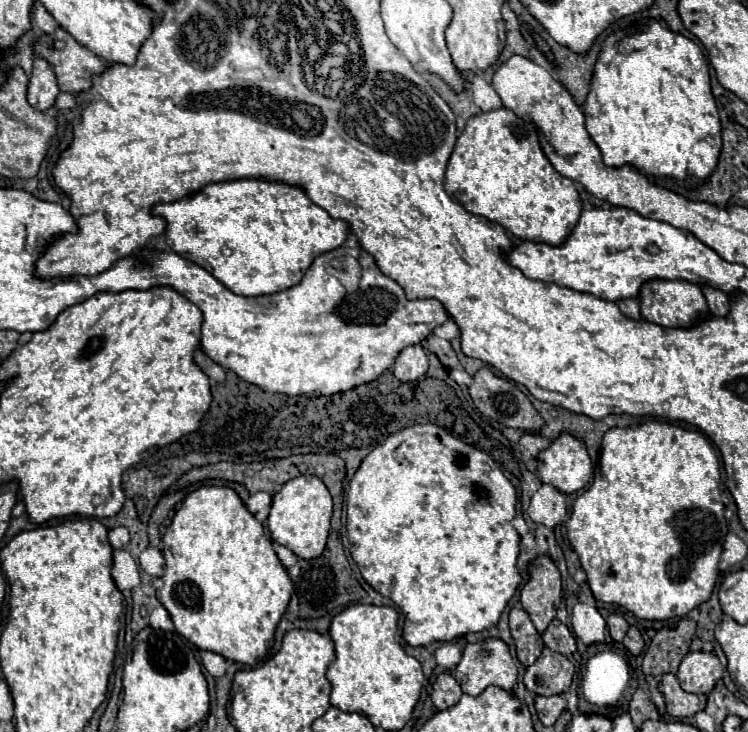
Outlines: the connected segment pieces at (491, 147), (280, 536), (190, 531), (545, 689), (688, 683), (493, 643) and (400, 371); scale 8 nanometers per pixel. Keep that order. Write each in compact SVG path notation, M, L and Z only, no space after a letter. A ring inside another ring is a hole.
M508 108L482 112L468 120L448 160L444 190L448 192L448 196L452 196L452 200L462 204L468 212L486 216L488 220L506 228L512 236L520 240L534 240L534 242L540 240L552 246L558 246L566 240L566 236L576 226L582 212L582 202L574 182L558 174L550 164L550 160L544 156L538 144L536 126L524 122Z
M298 476L288 480L272 500L272 510L268 516L268 528L272 538L290 548L296 556L304 560L318 558L326 547L332 518L332 496L318 476Z
M200 486L198 490L190 492L180 510L174 514L166 534L162 536L162 552L164 552L164 560L166 560L166 566L164 566L164 574L160 578L160 586L158 586L158 600L162 602L162 606L168 610L176 630L192 644L196 644L200 650L212 650L216 654L222 654L226 660L234 660L234 662L240 662L240 664L248 664L248 666L254 666L266 652L268 652L268 644L274 640L274 630L282 618L282 614L286 612L286 606L290 602L290 596L292 596L292 580L286 572L286 568L282 566L282 562L278 560L276 552L274 552L274 546L272 546L272 540L264 536L264 528L262 524L248 512L248 508L244 506L244 502L240 500L240 496L228 488L228 486Z
M544 648L540 658L526 668L524 684L534 694L552 696L568 690L572 684L572 676L574 664L566 656Z
M688 652L678 668L680 686L692 694L710 694L722 678L722 664L714 652Z
M500 638L470 642L454 670L454 678L462 686L464 694L470 696L478 696L490 684L510 692L516 682L516 674L510 650Z
M420 344L408 346L404 348L394 364L392 374L402 380L402 382L410 382L410 380L418 380L422 378L428 370L428 356Z

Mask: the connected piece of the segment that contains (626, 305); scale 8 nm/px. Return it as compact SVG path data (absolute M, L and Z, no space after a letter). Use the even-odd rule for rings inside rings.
M624 298L624 300L618 300L616 304L618 304L618 308L622 310L624 316L628 316L628 318L632 318L632 320L642 318L642 316L640 316L640 308L638 308L638 300L636 300L636 298Z

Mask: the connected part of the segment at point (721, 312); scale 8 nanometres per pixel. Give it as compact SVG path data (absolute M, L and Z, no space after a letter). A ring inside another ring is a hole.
M702 284L700 288L702 288L702 294L704 294L706 302L708 302L710 314L714 314L714 316L726 316L728 314L728 308L730 308L728 294L722 292L722 290L716 290L710 284Z

